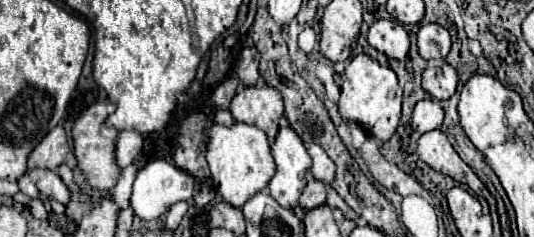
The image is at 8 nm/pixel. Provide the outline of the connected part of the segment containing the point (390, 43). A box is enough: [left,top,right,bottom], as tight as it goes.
[367,19,409,61]

